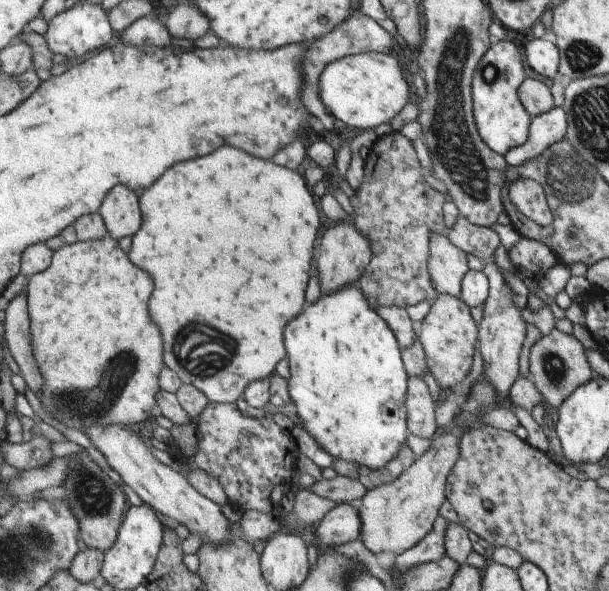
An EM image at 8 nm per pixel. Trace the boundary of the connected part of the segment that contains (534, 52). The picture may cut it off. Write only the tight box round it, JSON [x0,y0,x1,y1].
[525,38,560,79]

